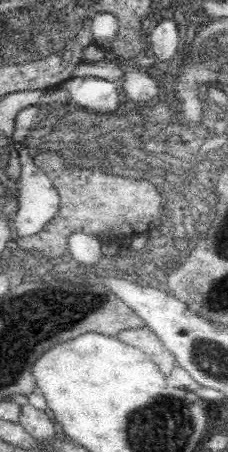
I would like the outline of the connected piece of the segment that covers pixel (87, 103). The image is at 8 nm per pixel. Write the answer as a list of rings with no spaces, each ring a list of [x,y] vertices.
[[[77,77],[68,80],[62,87],[65,88],[64,93],[69,95],[76,105],[79,104],[86,110],[102,110],[102,114],[114,112],[123,102],[120,89],[116,92],[118,96],[102,96],[102,82],[108,86],[108,80],[102,78]]]

